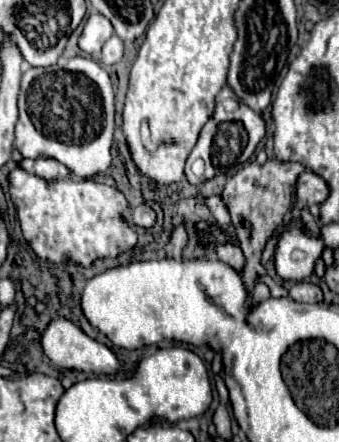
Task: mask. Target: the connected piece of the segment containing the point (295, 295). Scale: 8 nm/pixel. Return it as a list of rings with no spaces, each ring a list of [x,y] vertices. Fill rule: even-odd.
[[[297,282],[289,288],[289,296],[297,302],[305,302],[305,304],[317,304],[323,300],[321,288],[311,284],[311,282]]]

